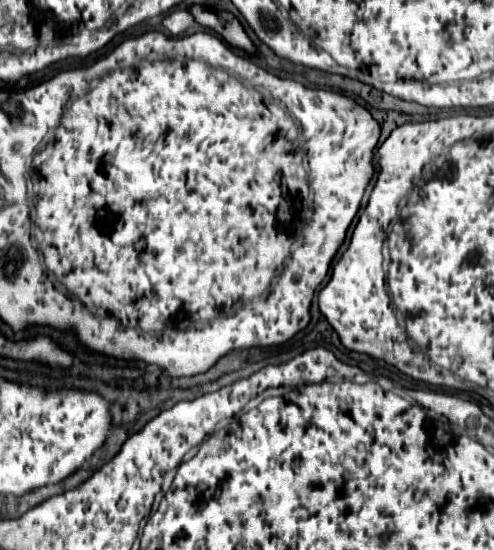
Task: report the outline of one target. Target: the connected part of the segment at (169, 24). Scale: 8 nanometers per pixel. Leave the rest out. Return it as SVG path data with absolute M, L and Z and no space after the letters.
M175 11L175 13L171 13L171 15L167 15L163 19L163 25L171 35L179 37L179 35L183 35L187 29L191 29L195 25L195 19L193 19L193 15L189 11Z

